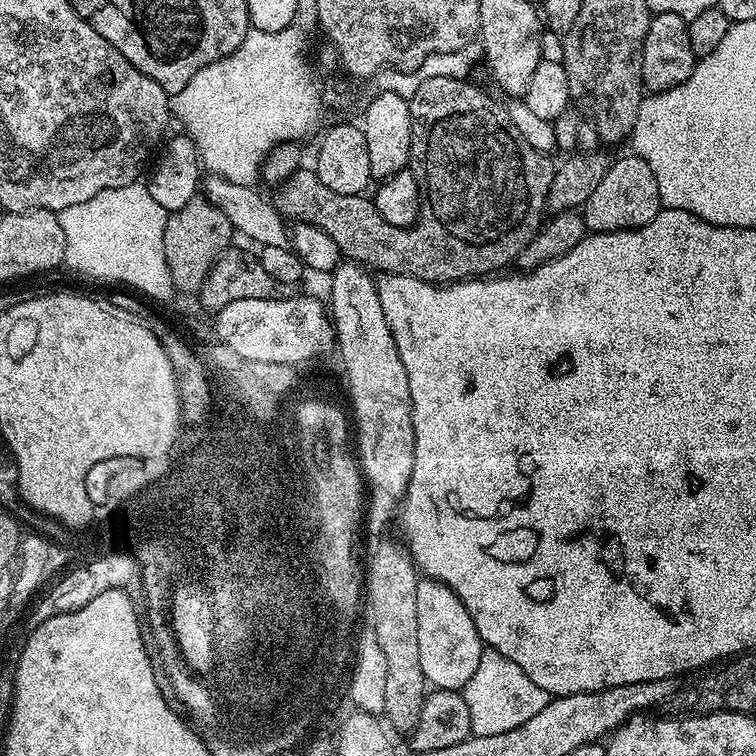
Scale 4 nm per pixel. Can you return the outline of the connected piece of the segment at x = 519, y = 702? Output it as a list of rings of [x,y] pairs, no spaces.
[[[485,650],[478,662],[478,670],[466,682],[462,690],[466,706],[470,710],[470,722],[475,735],[489,736],[502,734],[506,730],[514,730],[514,726],[522,726],[522,722],[530,722],[542,706],[549,702],[549,695],[543,692],[510,658],[491,650]]]

